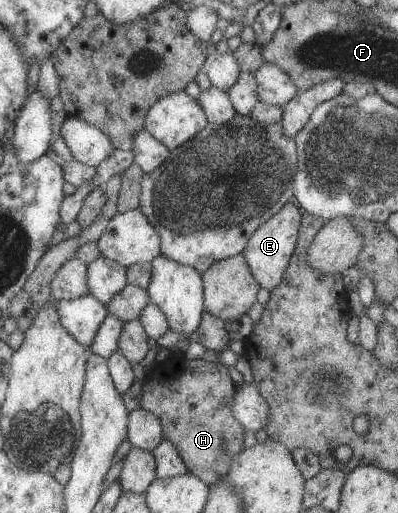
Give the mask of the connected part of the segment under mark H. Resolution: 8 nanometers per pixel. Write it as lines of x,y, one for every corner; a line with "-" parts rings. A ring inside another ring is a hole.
184,354
170,355
164,362
149,363
149,371
142,380
140,406
152,414
161,424
163,438
169,440
176,448
187,472
197,476
207,486
218,477
224,477
242,445
243,426
231,413
236,385
227,374
226,365
206,361
203,358
188,359

